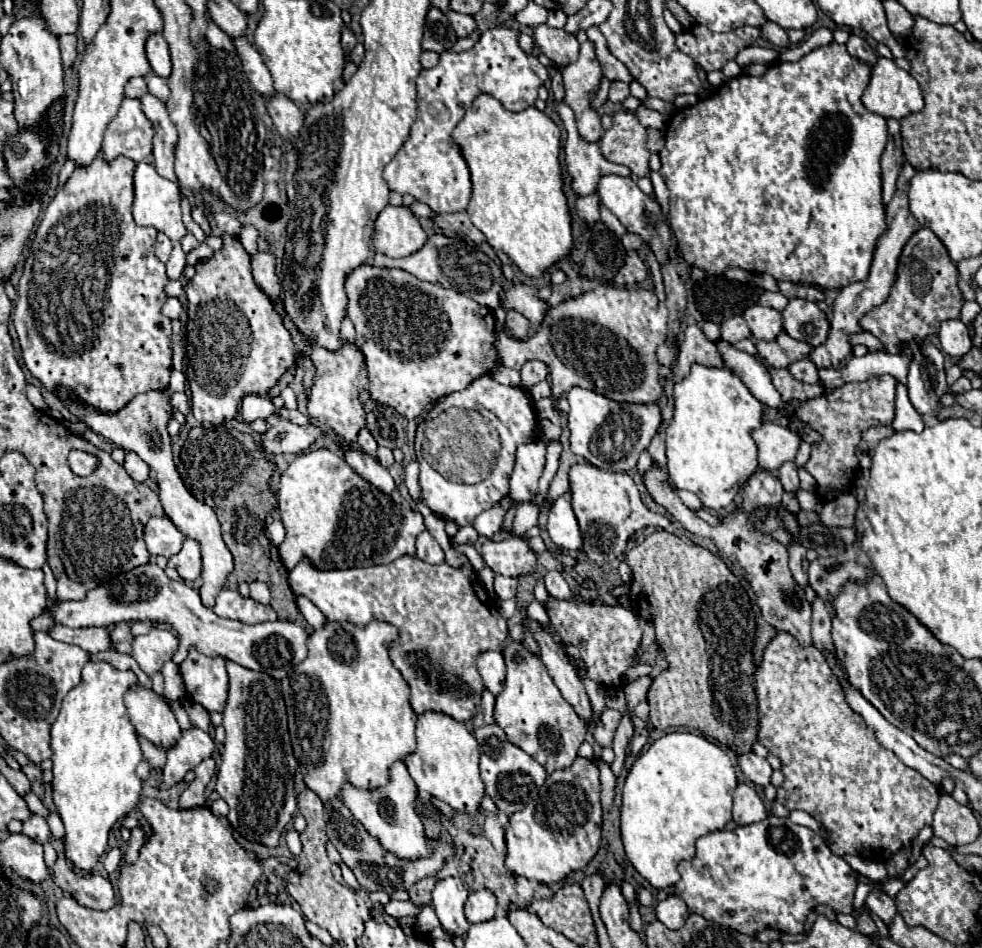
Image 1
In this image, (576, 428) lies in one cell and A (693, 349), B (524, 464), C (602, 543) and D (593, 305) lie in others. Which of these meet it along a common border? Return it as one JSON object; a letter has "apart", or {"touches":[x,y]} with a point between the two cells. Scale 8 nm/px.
{"A":"apart","B":"apart","C":{"touches":[602,468]},"D":{"touches":[609,397]}}

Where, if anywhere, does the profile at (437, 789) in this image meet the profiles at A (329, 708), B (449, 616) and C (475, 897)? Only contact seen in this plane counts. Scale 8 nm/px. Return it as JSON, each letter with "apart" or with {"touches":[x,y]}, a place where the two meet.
{"A":{"touches":[415,738]},"B":{"touches":[442,712]},"C":"apart"}

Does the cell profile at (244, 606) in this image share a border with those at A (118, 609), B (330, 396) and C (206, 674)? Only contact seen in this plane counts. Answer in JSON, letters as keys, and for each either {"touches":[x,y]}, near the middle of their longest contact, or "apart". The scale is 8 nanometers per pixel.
{"A":{"touches":[240,620]},"B":"apart","C":"apart"}

